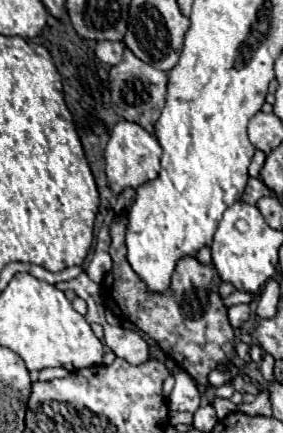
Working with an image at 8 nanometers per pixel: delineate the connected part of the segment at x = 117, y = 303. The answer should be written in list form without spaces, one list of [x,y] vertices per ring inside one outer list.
[[[115,215],[109,225],[111,235],[111,259],[113,269],[101,281],[101,297],[105,307],[119,319],[135,323],[143,333],[157,341],[163,353],[175,361],[177,367],[185,369],[197,385],[209,385],[209,373],[217,365],[231,365],[231,355],[235,353],[235,333],[227,317],[227,305],[219,295],[221,275],[213,263],[201,263],[195,257],[181,257],[175,265],[171,287],[163,293],[153,293],[147,289],[145,281],[135,275],[127,261],[125,247],[125,221],[127,215]]]

